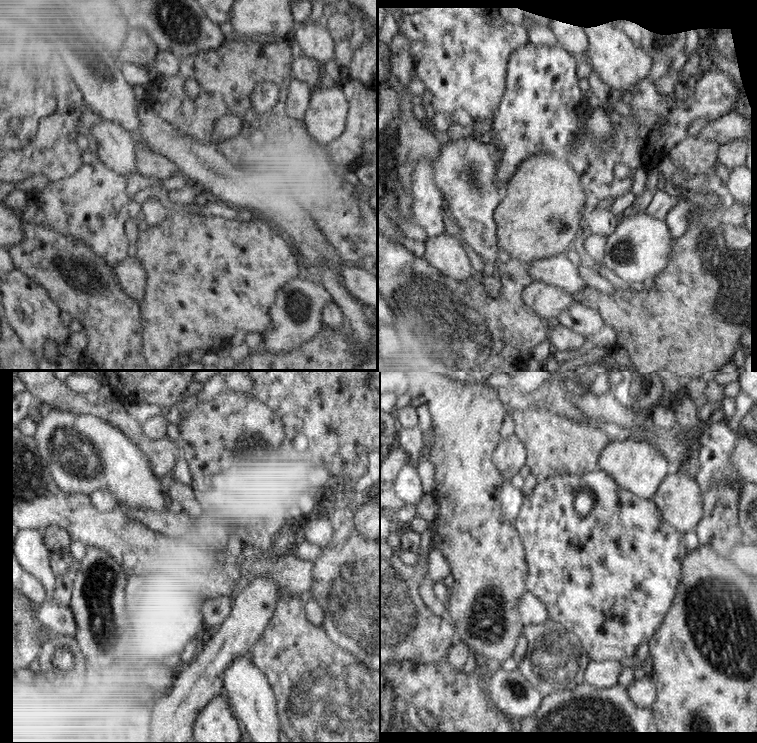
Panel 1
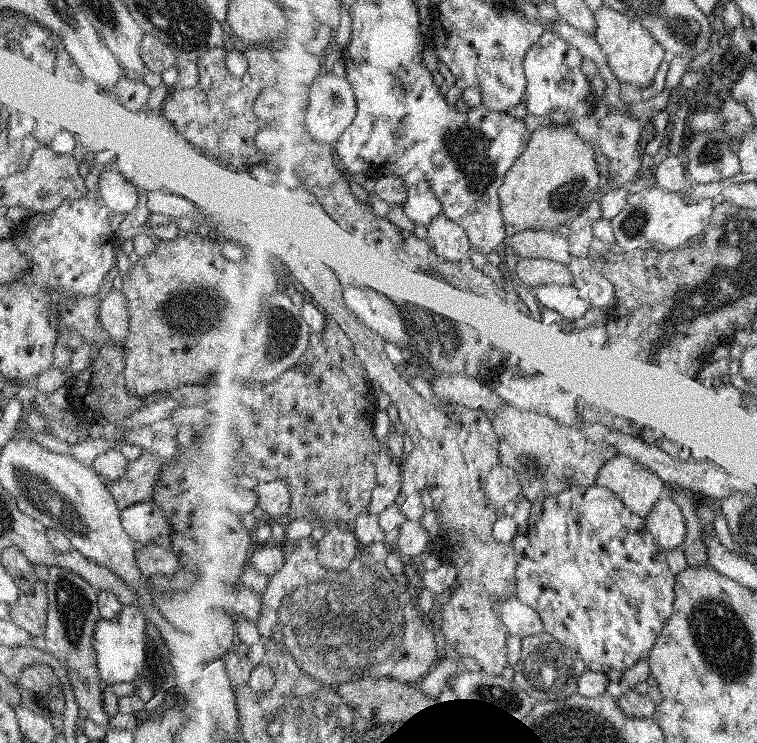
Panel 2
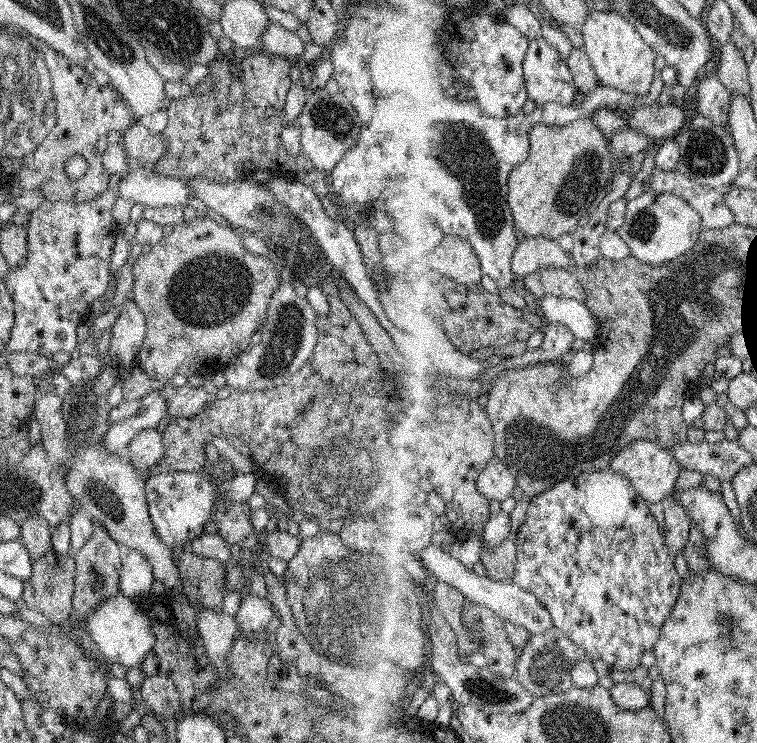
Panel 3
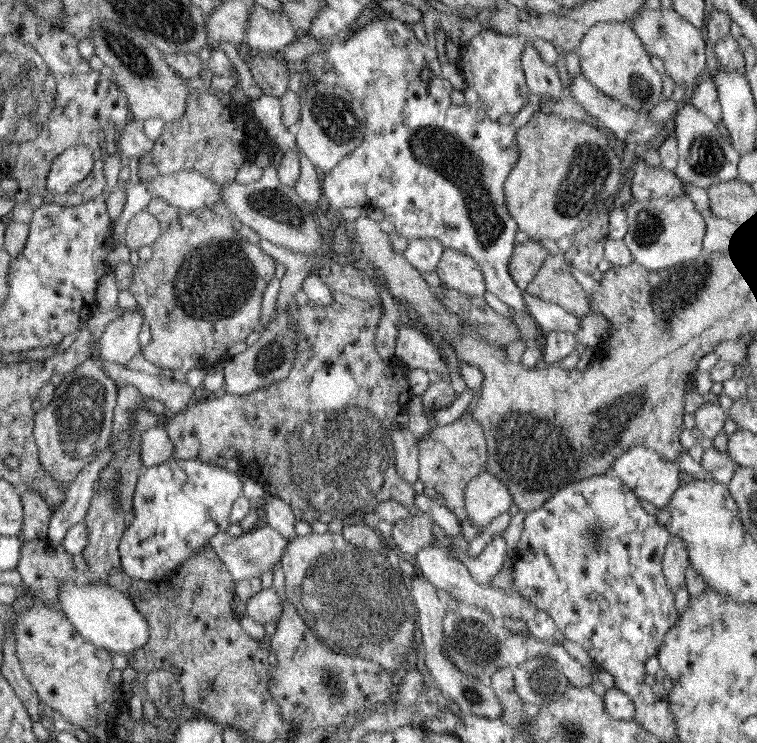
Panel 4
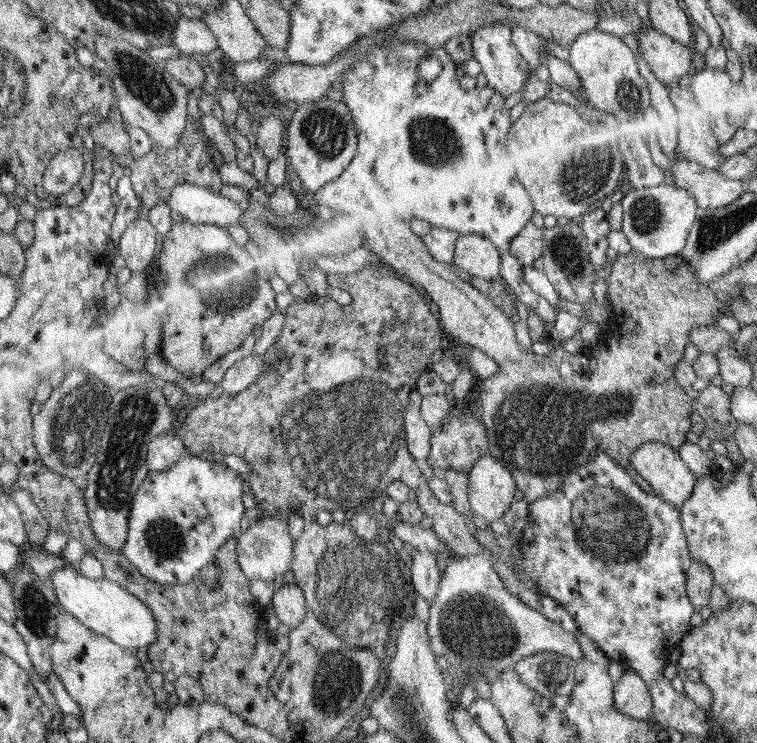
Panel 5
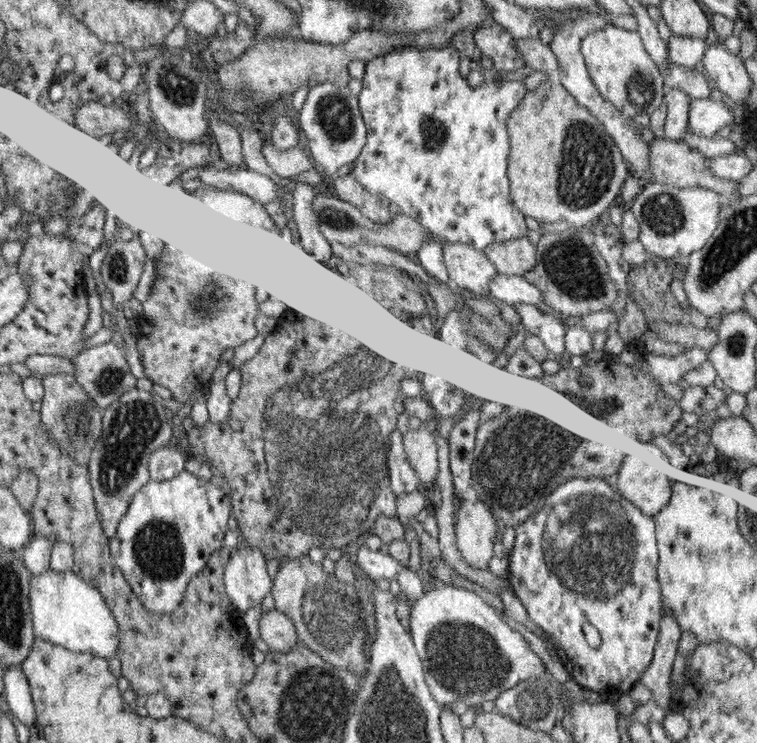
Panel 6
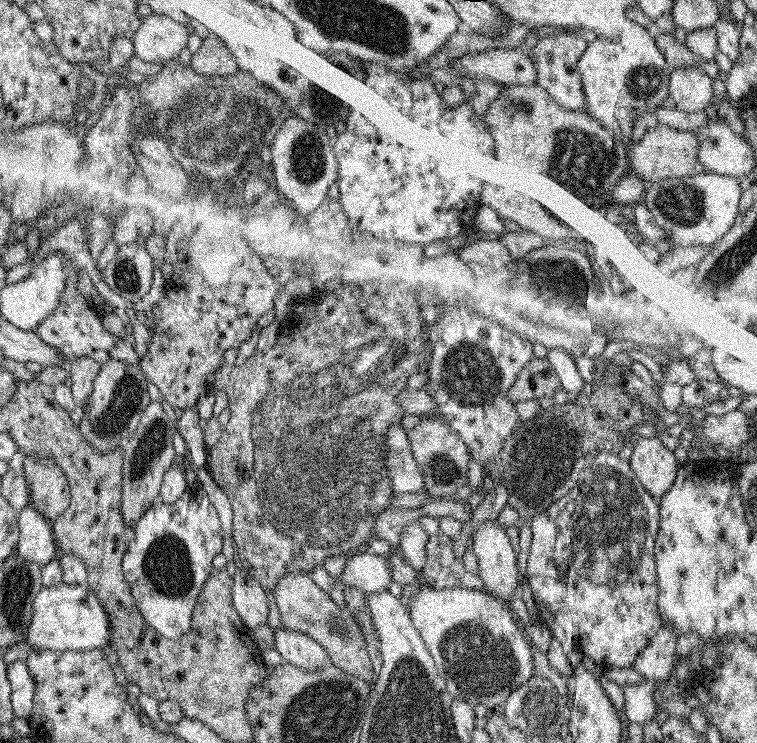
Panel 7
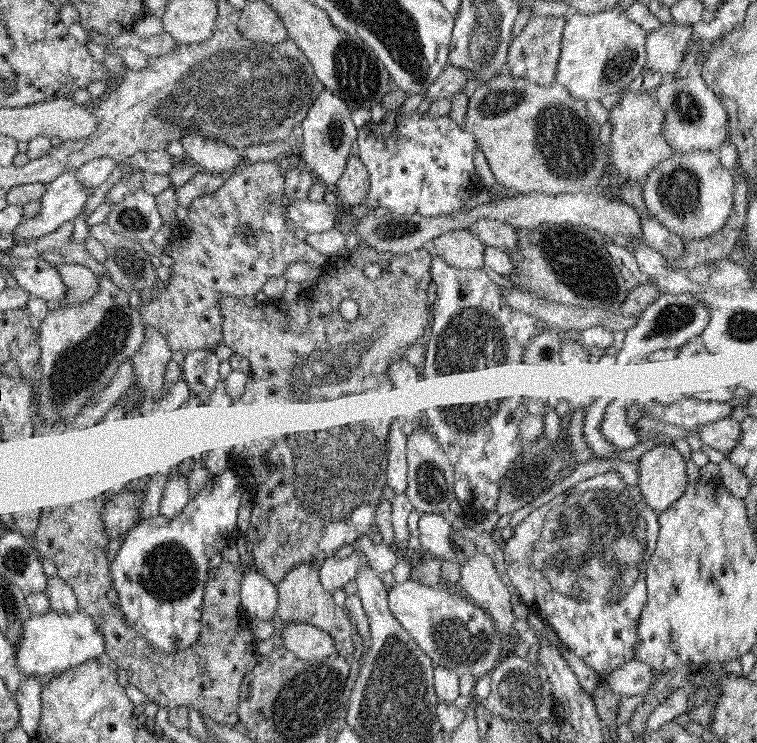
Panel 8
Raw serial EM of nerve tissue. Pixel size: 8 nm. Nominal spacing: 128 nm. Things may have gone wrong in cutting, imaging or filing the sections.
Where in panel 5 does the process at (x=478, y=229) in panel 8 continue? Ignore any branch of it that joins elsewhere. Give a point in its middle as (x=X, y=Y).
(x=528, y=246)

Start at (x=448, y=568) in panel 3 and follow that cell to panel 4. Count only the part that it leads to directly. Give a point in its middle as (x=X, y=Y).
(x=433, y=563)

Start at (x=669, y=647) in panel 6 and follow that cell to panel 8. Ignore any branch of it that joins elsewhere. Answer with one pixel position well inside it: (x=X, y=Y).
(x=636, y=678)

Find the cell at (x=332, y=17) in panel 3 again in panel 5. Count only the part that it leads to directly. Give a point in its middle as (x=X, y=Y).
(x=270, y=19)

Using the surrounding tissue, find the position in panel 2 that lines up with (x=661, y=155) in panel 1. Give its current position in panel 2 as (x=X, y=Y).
(x=673, y=139)

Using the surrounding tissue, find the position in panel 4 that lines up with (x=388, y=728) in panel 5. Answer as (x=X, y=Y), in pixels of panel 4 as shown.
(x=382, y=734)

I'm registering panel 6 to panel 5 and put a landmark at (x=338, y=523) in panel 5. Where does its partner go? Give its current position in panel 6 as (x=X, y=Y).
(x=320, y=556)

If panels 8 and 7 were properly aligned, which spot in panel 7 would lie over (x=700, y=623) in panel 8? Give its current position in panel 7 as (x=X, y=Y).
(x=709, y=607)

